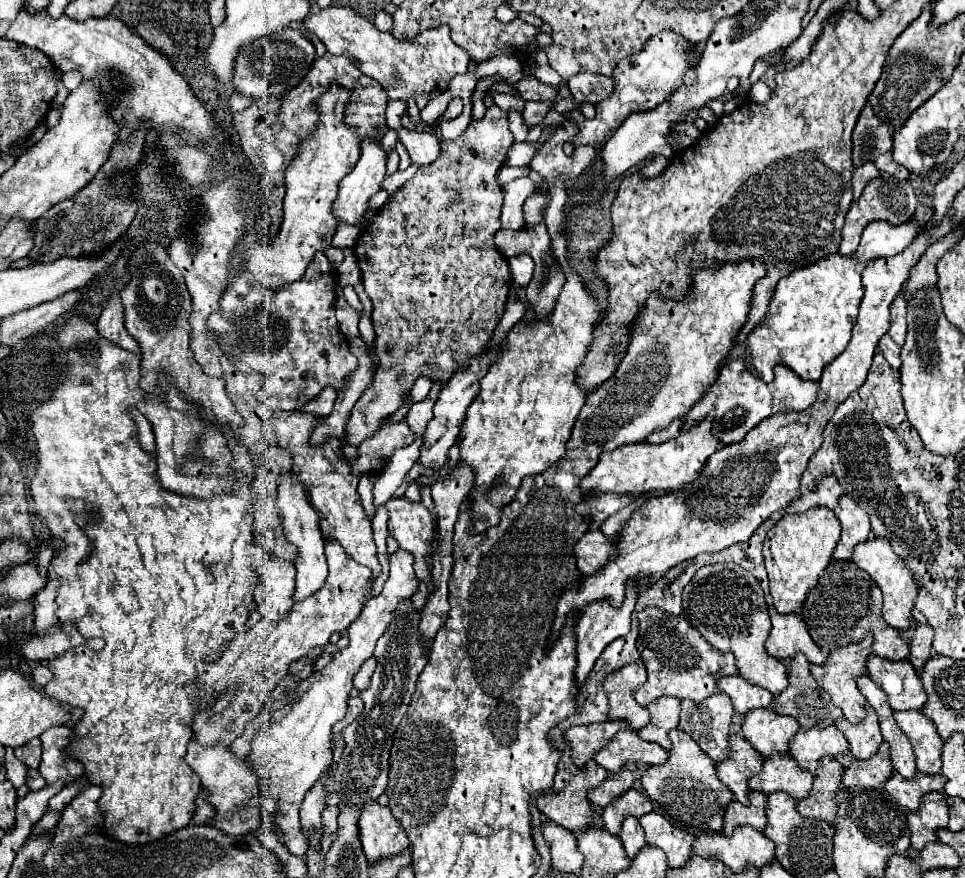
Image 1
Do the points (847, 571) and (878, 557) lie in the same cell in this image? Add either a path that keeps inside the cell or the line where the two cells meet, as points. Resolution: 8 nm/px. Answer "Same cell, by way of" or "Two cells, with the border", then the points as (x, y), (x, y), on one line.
Two cells, with the border (850, 560), (859, 566), (861, 570), (865, 570), (881, 589), (883, 620), (889, 626), (902, 631)

